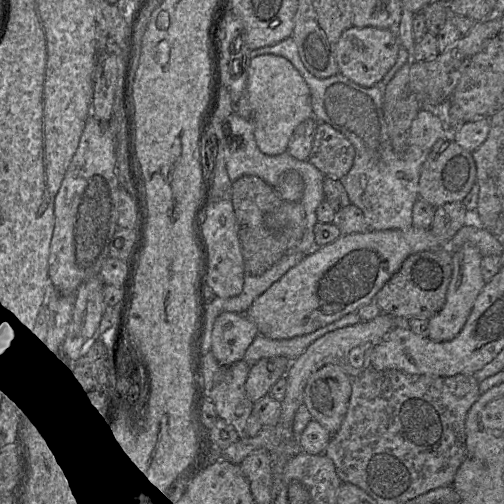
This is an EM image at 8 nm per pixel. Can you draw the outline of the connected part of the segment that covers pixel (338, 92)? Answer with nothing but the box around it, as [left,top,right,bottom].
[249,36,450,231]

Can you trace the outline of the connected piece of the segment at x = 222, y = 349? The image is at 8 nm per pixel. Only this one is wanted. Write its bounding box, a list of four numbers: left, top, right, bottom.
[210,312,257,364]

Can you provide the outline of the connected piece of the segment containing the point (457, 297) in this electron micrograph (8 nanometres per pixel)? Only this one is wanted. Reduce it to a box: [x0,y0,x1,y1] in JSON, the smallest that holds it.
[427,244,486,342]

